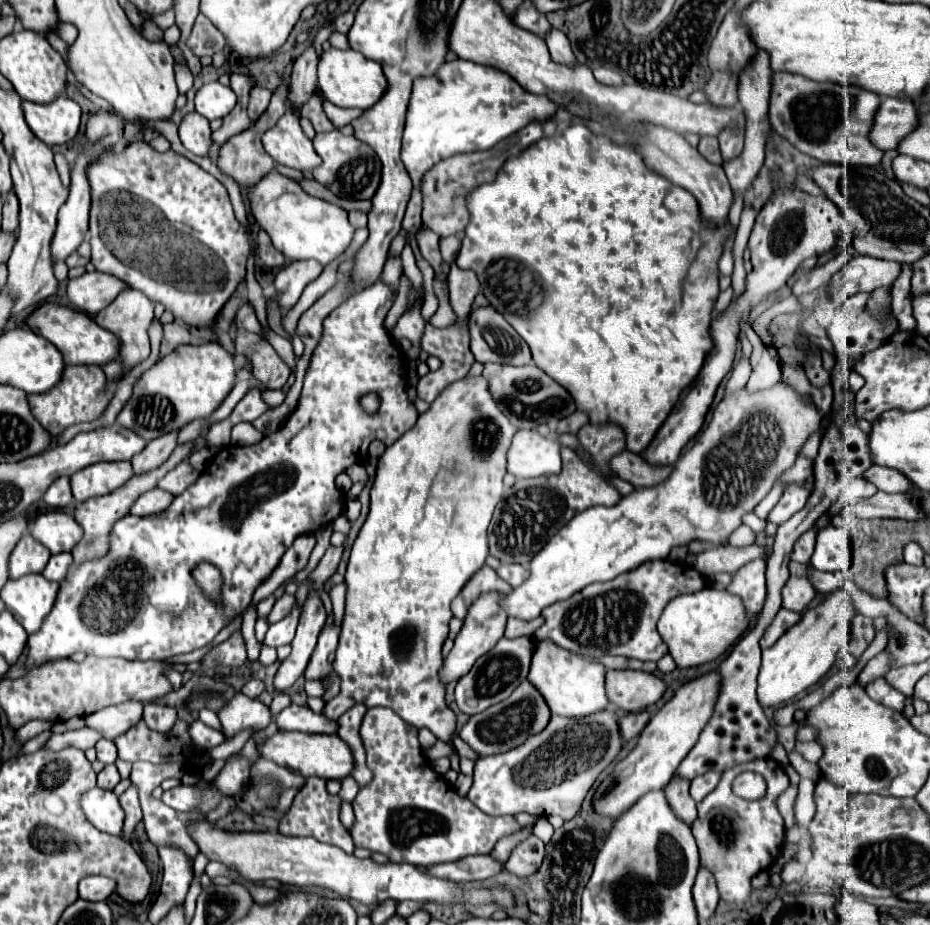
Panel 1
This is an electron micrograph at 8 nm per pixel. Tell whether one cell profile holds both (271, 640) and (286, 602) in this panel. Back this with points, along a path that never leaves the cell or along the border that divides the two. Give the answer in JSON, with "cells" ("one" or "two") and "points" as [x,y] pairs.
{"cells":"two","points":[[269,625],[282,621],[288,614],[290,614],[291,609],[296,604]]}

